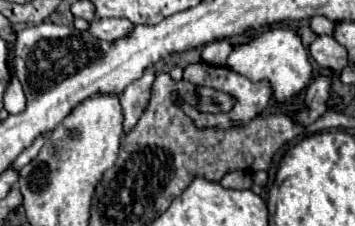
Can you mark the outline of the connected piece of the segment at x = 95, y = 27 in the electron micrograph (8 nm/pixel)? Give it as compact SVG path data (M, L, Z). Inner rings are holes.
M94 19L90 21L88 33L98 37L98 39L106 39L106 41L114 41L120 39L124 35L128 35L128 31L132 31L132 23L128 19Z

